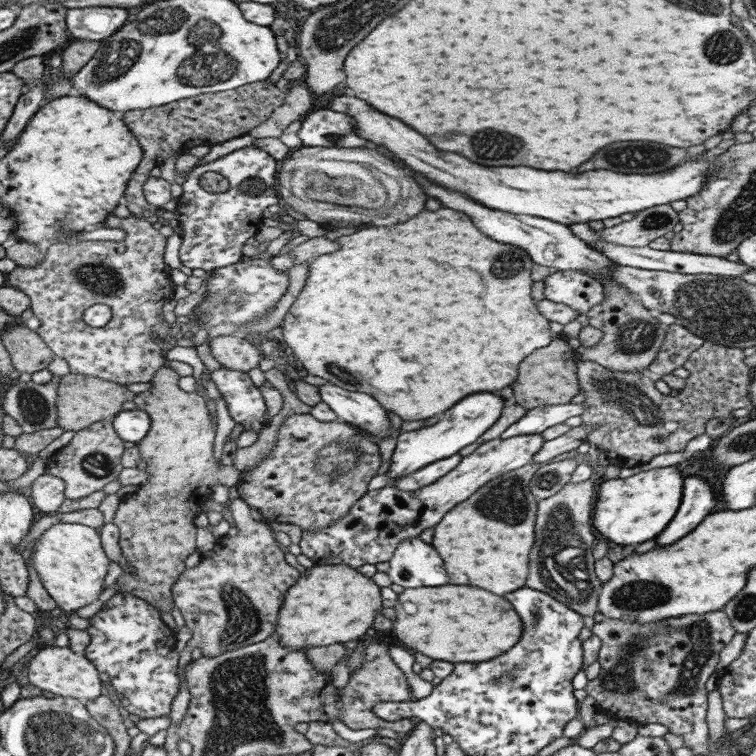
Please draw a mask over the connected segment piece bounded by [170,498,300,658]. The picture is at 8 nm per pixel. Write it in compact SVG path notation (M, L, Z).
M231 500L227 513L237 534L216 538L213 548L201 554L196 566L184 569L170 589L184 626L191 631L187 643L210 658L271 636L285 592L300 575L285 561L269 525L251 518L244 500Z

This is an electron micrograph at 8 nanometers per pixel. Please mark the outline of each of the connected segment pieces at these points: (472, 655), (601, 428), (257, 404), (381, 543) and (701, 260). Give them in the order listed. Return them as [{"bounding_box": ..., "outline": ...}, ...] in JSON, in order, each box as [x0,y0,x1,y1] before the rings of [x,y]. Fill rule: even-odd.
[{"bounding_box":[389,584,523,665],"outline":[[[445,584],[441,588],[407,588],[397,595],[393,606],[395,621],[389,632],[390,641],[396,641],[409,652],[419,652],[432,660],[447,660],[453,665],[456,663],[481,663],[496,658],[508,652],[519,640],[523,632],[523,624],[513,610],[513,606],[501,598],[493,596],[475,586],[453,586]]]},{"bounding_box":[576,324,753,469],"outline":[[[680,324],[665,327],[665,338],[655,360],[639,372],[613,372],[597,363],[576,362],[579,394],[584,395],[581,403],[585,407],[585,412],[579,414],[581,424],[597,423],[597,430],[591,430],[585,440],[597,445],[620,469],[647,464],[653,456],[665,452],[682,451],[693,437],[704,432],[709,418],[725,418],[736,408],[751,404],[747,386],[753,369],[743,363],[742,349],[704,341]],[[680,366],[689,372],[685,386],[673,396],[657,392],[655,382]]]},{"bounding_box":[205,368,268,434],"outline":[[[221,368],[205,372],[205,379],[213,382],[234,422],[238,422],[242,430],[252,429],[259,434],[268,421],[266,408],[247,373]]]},{"bounding_box":[297,434,543,569],"outline":[[[540,434],[511,436],[505,440],[495,438],[481,443],[471,454],[461,458],[459,464],[447,475],[423,488],[405,491],[386,484],[380,489],[366,491],[339,520],[315,532],[303,530],[297,543],[300,552],[312,560],[313,565],[345,564],[356,569],[363,564],[385,562],[389,560],[399,541],[405,537],[417,537],[425,528],[435,526],[447,510],[453,508],[457,502],[463,502],[482,484],[531,463],[533,454],[539,450],[543,441]]]},{"bounding_box":[569,223,753,277],"outline":[[[573,223],[569,224],[569,230],[575,236],[575,239],[581,240],[587,247],[599,252],[607,260],[615,262],[617,265],[640,268],[650,271],[665,271],[671,273],[681,273],[682,275],[694,274],[712,274],[712,275],[725,275],[740,277],[742,273],[753,268],[749,268],[743,262],[733,262],[725,258],[715,256],[695,255],[687,252],[670,252],[668,250],[654,250],[649,246],[635,247],[635,246],[620,246],[619,244],[610,244],[603,238],[600,238],[597,231],[589,228],[587,223]]]}]

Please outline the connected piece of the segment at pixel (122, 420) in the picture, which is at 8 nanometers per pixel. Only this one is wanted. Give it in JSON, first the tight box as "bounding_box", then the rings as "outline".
{"bounding_box":[110,408,150,443],"outline":[[[137,408],[119,411],[110,421],[115,434],[125,442],[138,443],[150,426],[148,414]]]}

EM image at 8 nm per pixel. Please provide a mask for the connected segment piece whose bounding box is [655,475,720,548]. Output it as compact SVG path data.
M691 475L683 478L681 502L669 524L655 538L657 548L669 546L691 532L703 517L712 512L715 504L720 502L715 495L713 488L700 476Z

